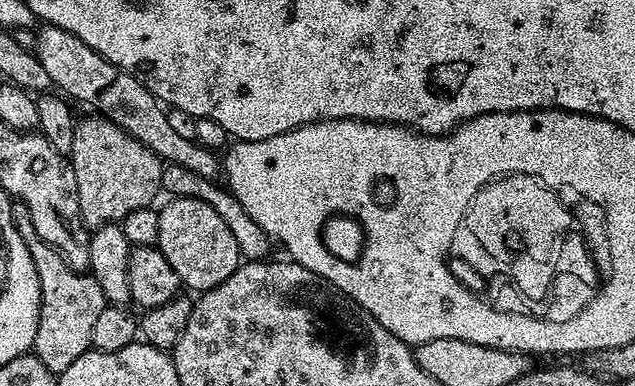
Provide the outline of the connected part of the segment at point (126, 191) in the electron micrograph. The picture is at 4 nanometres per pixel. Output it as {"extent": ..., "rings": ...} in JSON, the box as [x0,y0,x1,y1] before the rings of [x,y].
{"extent":[70,116,165,228],"rings":[[[103,116],[81,117],[76,123],[74,148],[70,161],[74,180],[78,180],[78,208],[89,228],[123,222],[130,212],[155,203],[156,193],[164,182],[165,163],[157,154],[130,136],[118,124]]]}

